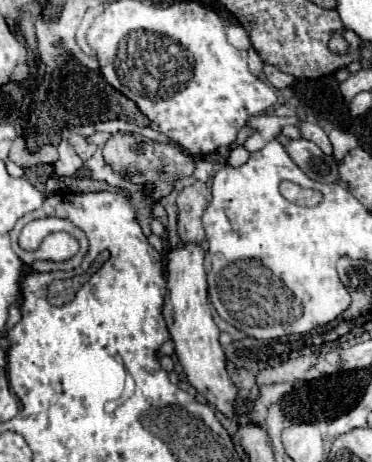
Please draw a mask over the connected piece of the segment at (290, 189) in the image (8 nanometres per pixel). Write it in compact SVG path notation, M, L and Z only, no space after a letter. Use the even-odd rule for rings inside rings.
M282 182L280 184L280 192L286 200L294 202L294 204L300 204L300 186L298 184L292 184L292 182Z

